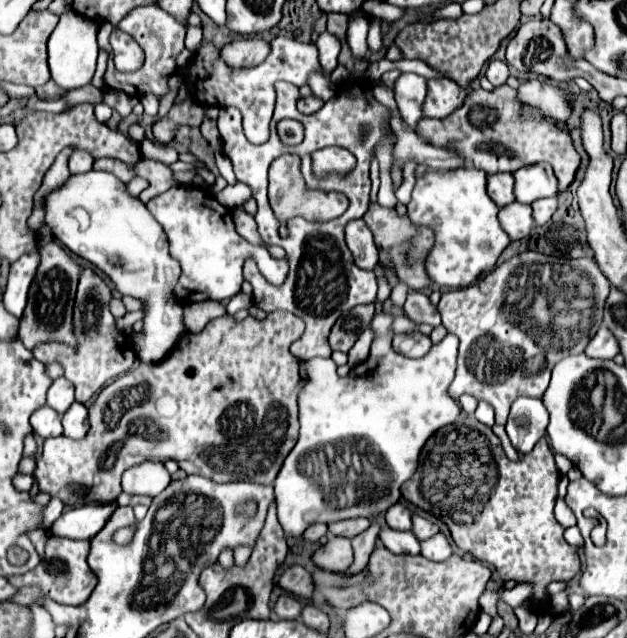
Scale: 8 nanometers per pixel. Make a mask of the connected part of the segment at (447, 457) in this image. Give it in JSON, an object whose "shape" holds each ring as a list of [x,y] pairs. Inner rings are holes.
{"shape":[[[466,417],[460,419],[456,425],[448,425],[436,431],[430,437],[428,445],[424,445],[422,449],[418,471],[410,481],[402,485],[402,497],[418,505],[420,509],[432,513],[434,517],[442,519],[448,525],[454,543],[462,551],[472,553],[478,561],[494,565],[502,581],[532,583],[534,593],[530,597],[530,607],[534,607],[536,611],[548,601],[548,593],[546,593],[548,583],[558,579],[572,579],[580,573],[578,549],[566,543],[566,539],[562,537],[564,527],[554,517],[558,479],[560,473],[556,469],[554,453],[546,439],[536,443],[532,453],[524,455],[518,463],[512,463],[506,459],[500,447],[500,439],[492,433],[490,427],[482,425],[474,417]]]}

